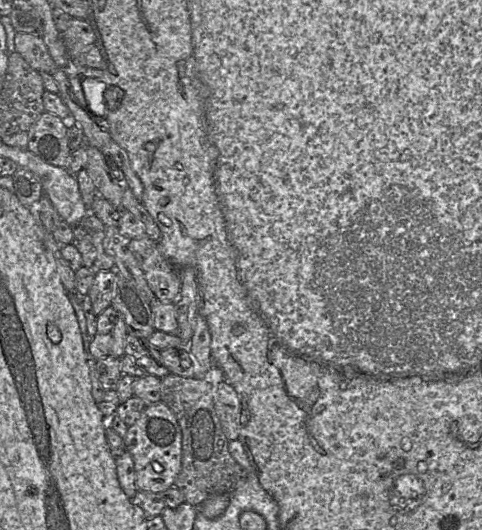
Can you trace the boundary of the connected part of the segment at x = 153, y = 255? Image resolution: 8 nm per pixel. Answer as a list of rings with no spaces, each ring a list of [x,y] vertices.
[[[148,235],[131,239],[129,249],[136,257],[155,297],[162,303],[173,303],[180,291],[179,280],[169,268],[169,262],[157,242]]]

